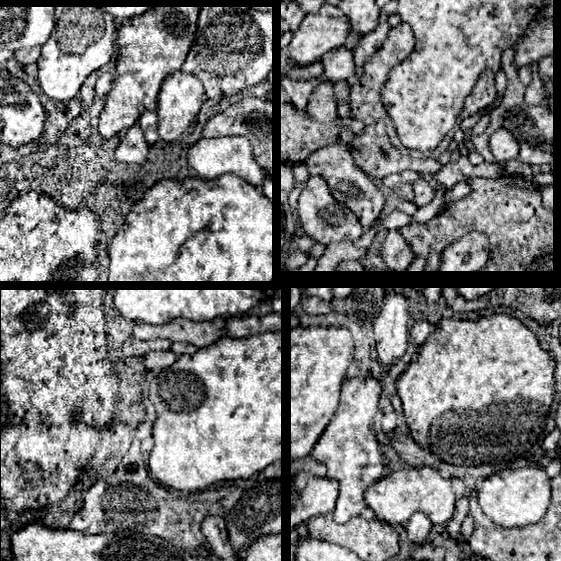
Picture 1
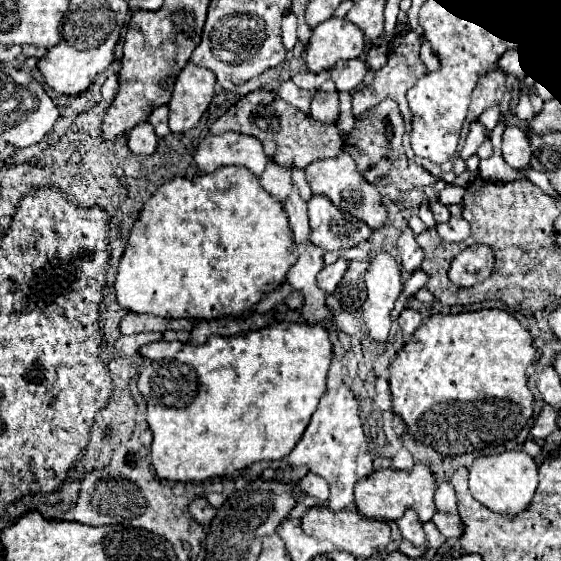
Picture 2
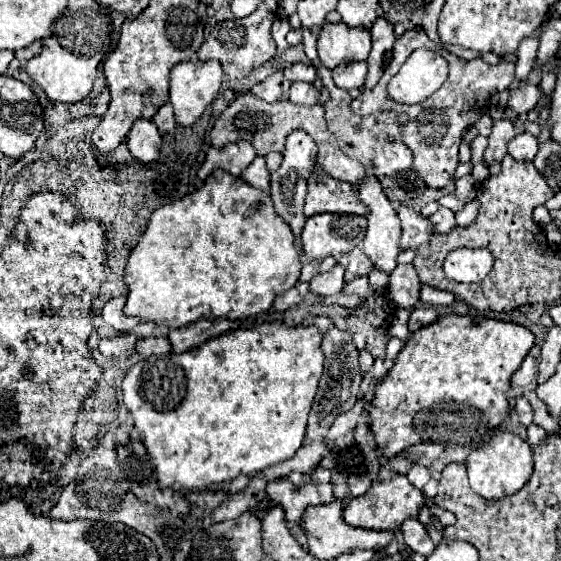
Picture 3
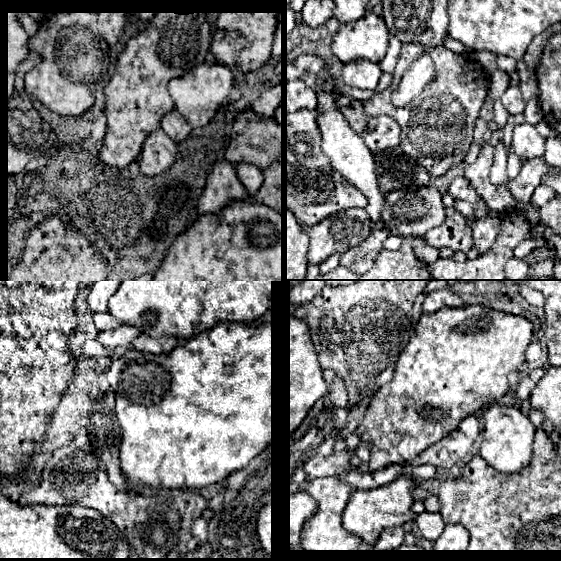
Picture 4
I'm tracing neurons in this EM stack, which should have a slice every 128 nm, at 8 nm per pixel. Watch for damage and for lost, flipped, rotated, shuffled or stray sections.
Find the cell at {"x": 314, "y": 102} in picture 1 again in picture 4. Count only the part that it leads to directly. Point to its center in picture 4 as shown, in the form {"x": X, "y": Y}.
{"x": 295, "y": 95}

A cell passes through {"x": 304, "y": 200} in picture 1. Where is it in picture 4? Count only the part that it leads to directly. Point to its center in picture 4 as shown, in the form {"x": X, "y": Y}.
{"x": 350, "y": 228}

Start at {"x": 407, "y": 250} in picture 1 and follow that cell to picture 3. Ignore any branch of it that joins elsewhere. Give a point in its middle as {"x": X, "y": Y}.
{"x": 417, "y": 231}

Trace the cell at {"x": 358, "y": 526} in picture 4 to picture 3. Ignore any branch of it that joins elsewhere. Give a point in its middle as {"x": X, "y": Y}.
{"x": 387, "y": 504}

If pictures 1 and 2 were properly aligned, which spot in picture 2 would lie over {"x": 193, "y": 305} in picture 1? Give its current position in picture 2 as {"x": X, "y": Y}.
{"x": 192, "y": 296}

